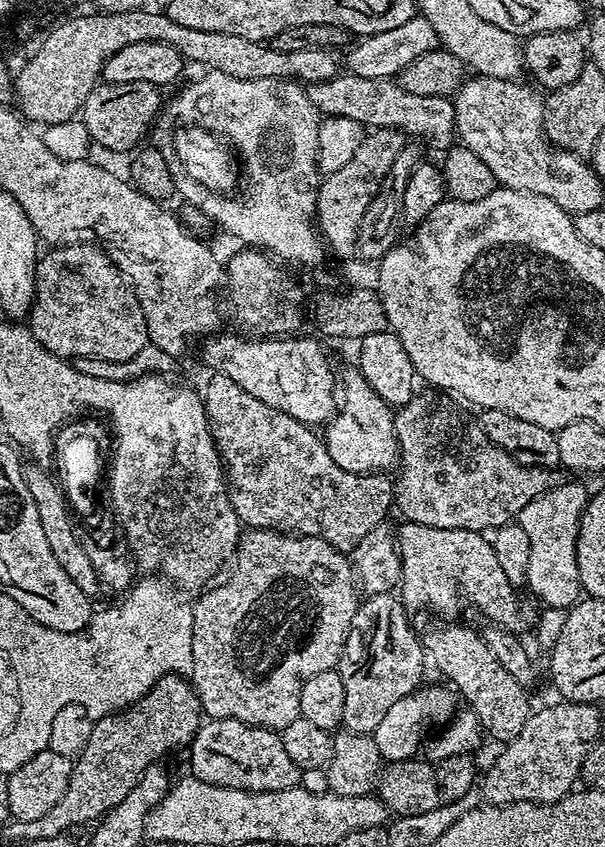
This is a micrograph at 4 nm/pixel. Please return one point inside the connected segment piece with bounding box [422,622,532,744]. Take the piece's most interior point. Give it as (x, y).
(500, 704)

